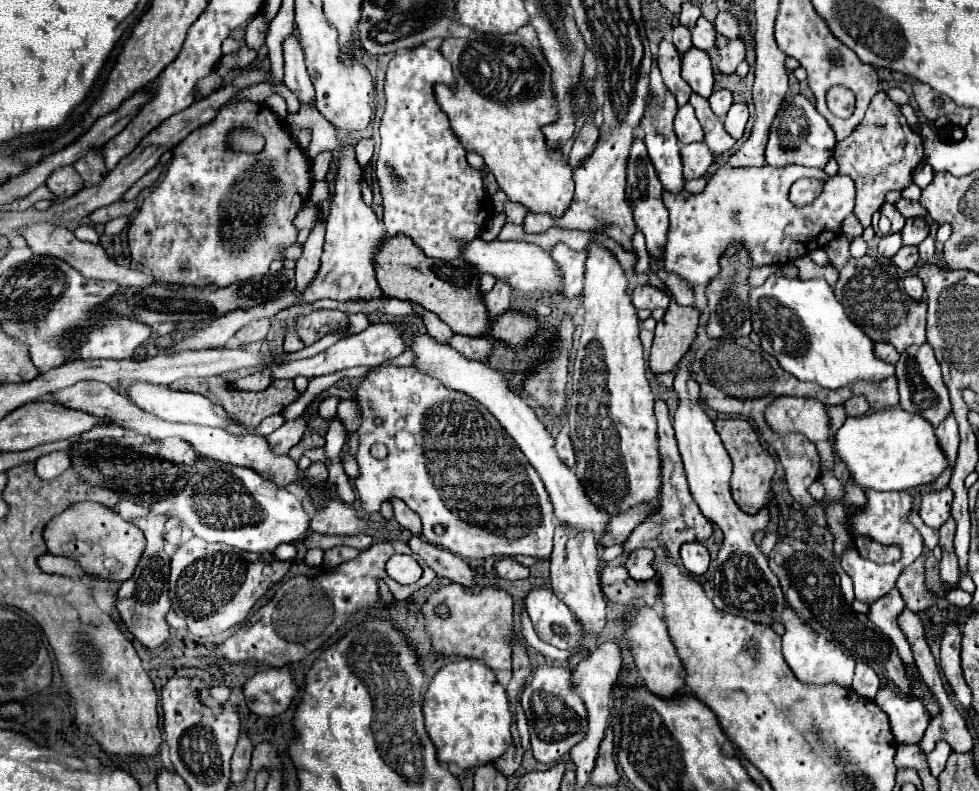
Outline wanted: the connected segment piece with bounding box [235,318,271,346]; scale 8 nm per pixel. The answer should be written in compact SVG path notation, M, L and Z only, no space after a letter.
M261 318L261 320L255 320L255 322L251 322L251 324L247 324L245 328L241 328L237 334L235 334L235 338L239 340L239 344L253 344L253 342L257 342L257 340L265 340L265 336L267 336L267 332L269 332L269 320L267 318Z

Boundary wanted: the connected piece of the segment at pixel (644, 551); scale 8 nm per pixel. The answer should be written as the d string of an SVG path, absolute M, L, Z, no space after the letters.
M639 548L629 554L629 560L625 566L627 566L631 578L647 580L657 574L653 568L653 560L655 560L655 552L651 548Z

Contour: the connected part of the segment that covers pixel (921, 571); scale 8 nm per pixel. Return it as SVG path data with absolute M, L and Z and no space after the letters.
M921 556L913 566L909 566L909 570L903 570L897 580L897 588L901 590L906 606L914 613L927 610L939 598L925 586L925 556Z

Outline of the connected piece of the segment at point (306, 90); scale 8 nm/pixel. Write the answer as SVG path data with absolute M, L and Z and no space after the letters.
M289 34L283 40L283 54L285 54L285 78L283 82L287 84L289 90L293 90L299 98L299 102L315 104L315 90L309 80L305 60L303 60L303 48L295 34Z

